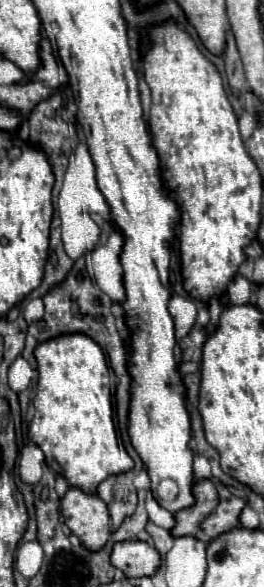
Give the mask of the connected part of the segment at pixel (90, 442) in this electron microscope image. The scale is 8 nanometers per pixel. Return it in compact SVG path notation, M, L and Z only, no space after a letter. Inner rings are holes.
M67 333L43 341L35 349L35 357L39 393L33 399L35 415L29 425L29 437L45 453L49 467L63 475L73 487L95 493L97 485L109 475L129 471L121 459L115 435L105 355L89 335Z

